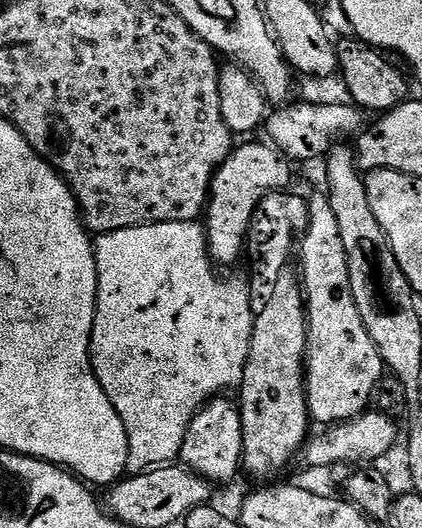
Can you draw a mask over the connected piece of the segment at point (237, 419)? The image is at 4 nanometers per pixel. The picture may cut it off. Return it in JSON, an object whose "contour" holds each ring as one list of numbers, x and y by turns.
{"contour":[[217,396,194,416,180,449,179,461,193,473,211,484,228,482,242,470,244,445,242,444,242,416,240,407,228,396]]}

